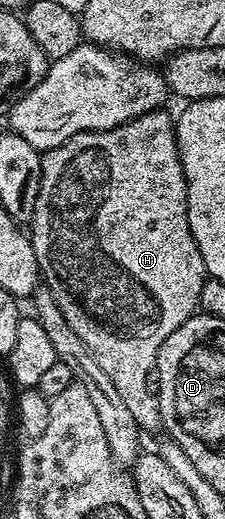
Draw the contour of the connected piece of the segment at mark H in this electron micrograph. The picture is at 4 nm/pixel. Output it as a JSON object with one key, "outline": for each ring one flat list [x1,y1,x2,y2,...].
{"outline":[[163,108,151,110,148,114,142,114,108,130,90,130,84,134,78,134,65,140,65,144,46,151,41,160,41,188,37,196,35,215,31,217,29,223,29,237,46,289,50,290,57,300,57,306,61,308,65,320,69,320,69,326,73,328,73,332,77,332,77,336,85,340,85,346,89,348,89,352,93,352,97,364,101,364,105,376,113,380,113,388,117,388,121,401,129,407,129,412,133,415,133,420,137,420,140,431,147,433,148,430,151,434,160,433,163,430,159,399,153,389,153,371,157,356,161,352,161,344,165,344,165,340,169,340,169,336,177,332,177,328,181,328,181,324,185,324,185,320,189,320,191,315,196,313,203,283,208,277,205,264,201,260,201,252,189,228,187,181,179,155,179,140,175,135,176,119,172,115,170,118,165,111,166,109]]}

